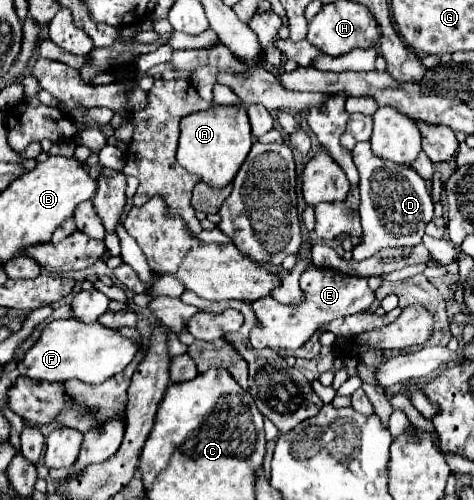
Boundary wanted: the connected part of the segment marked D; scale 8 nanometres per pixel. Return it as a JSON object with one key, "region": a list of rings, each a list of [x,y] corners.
{"region":[[[357,142],[357,146],[353,148],[353,160],[361,174],[359,216],[363,224],[363,240],[353,250],[353,260],[365,260],[387,246],[409,248],[419,244],[425,234],[427,222],[433,218],[429,184],[411,166],[375,156],[371,150],[371,142]]]}

